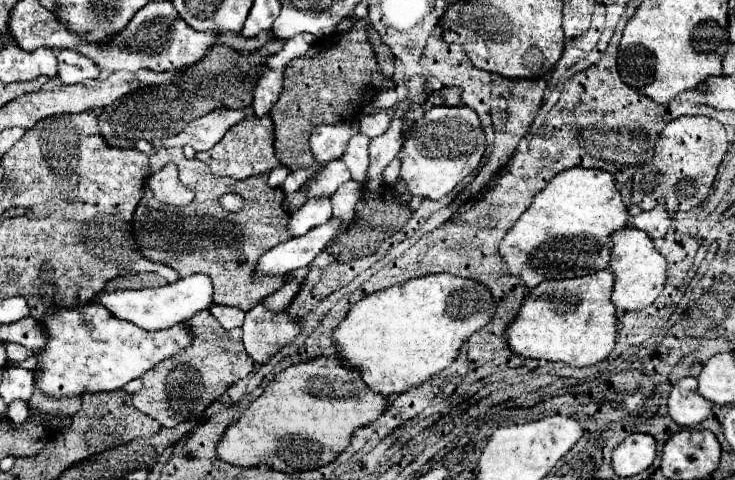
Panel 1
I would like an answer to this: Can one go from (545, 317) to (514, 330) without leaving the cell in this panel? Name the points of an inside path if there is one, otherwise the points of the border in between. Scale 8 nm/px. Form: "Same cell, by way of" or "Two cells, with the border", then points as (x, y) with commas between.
Same cell, by way of (529, 325)

